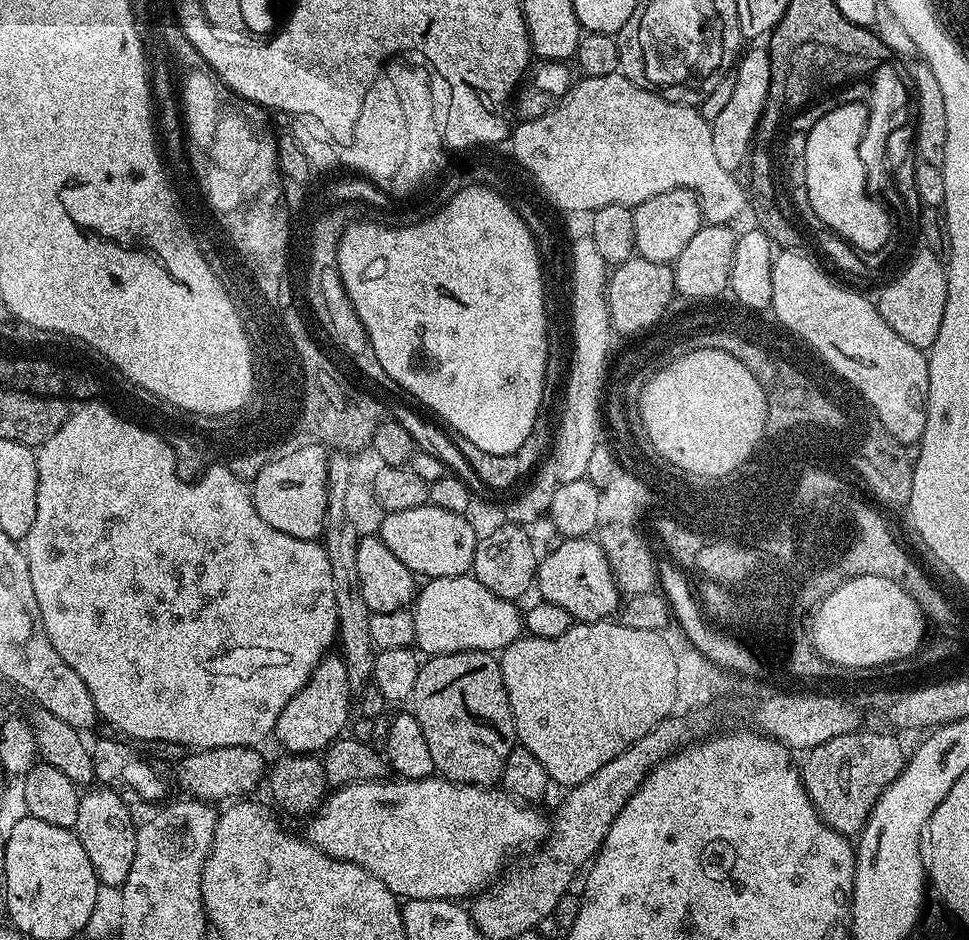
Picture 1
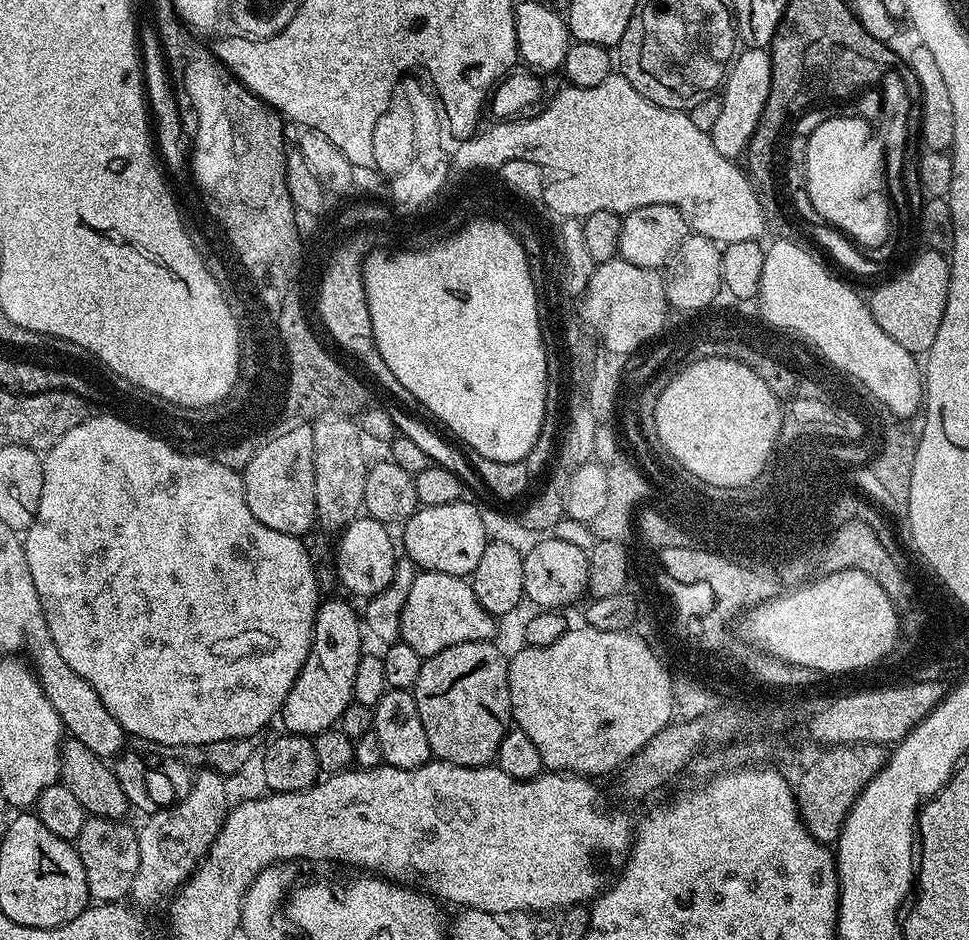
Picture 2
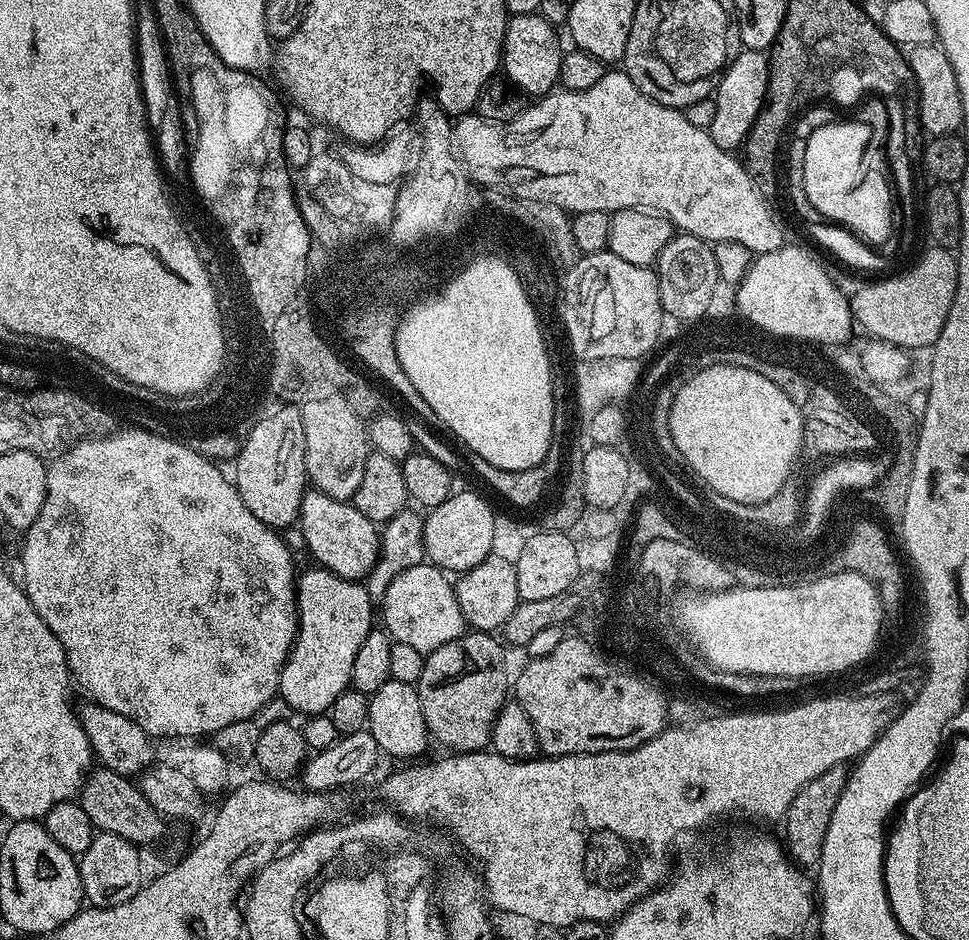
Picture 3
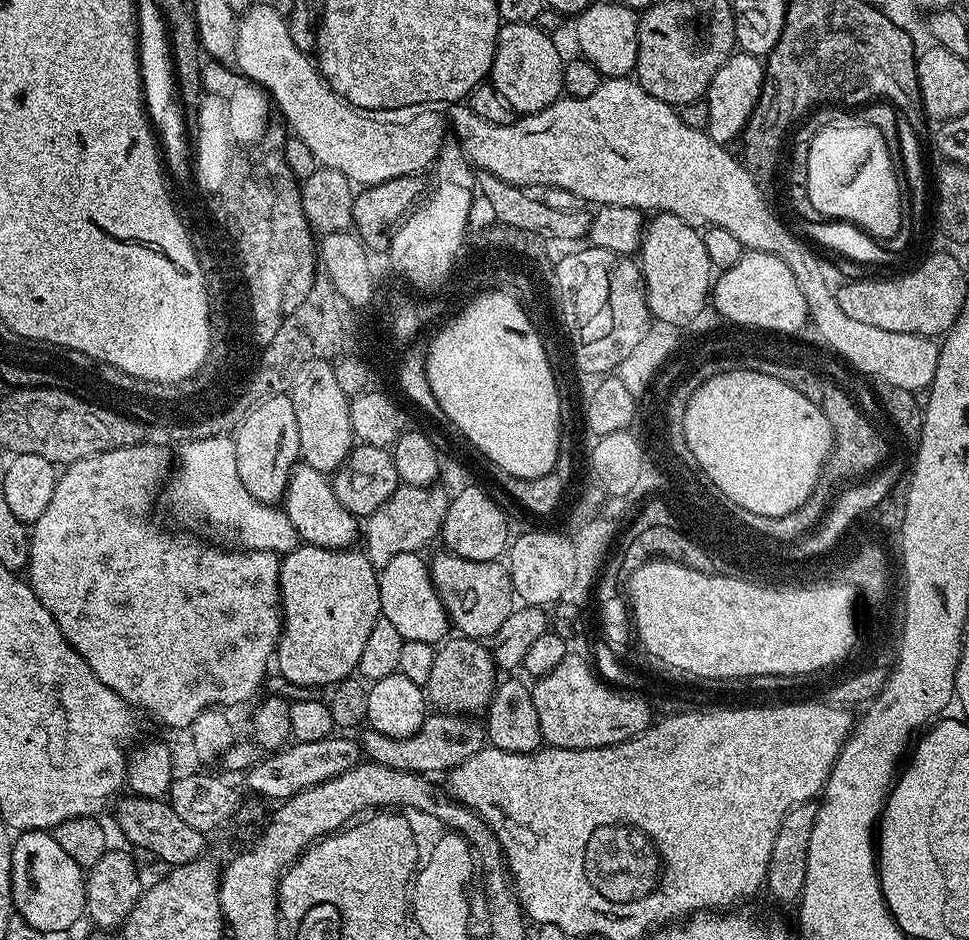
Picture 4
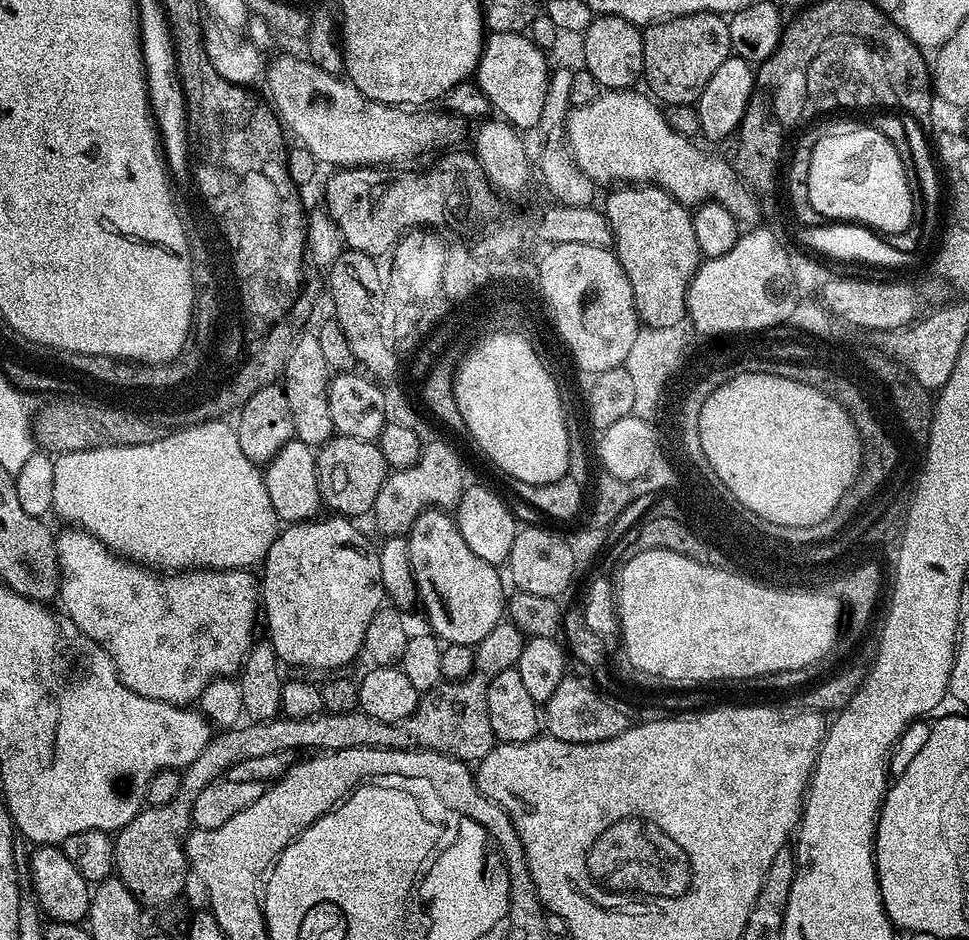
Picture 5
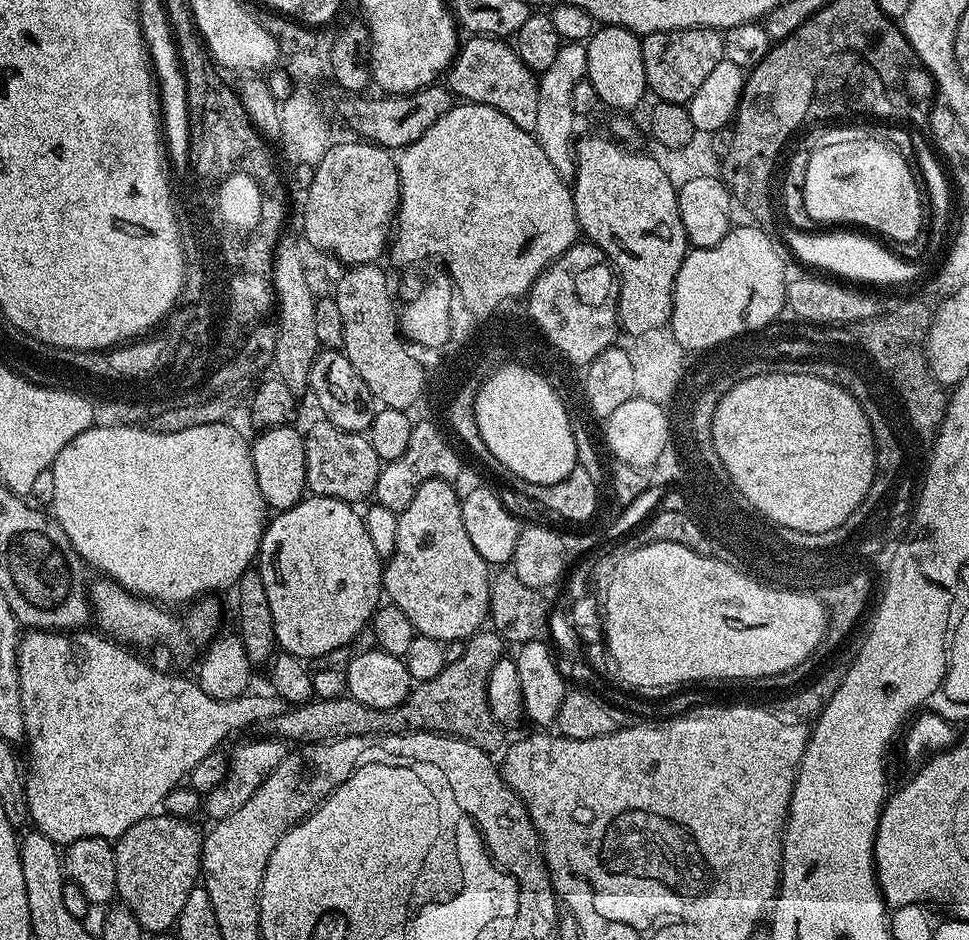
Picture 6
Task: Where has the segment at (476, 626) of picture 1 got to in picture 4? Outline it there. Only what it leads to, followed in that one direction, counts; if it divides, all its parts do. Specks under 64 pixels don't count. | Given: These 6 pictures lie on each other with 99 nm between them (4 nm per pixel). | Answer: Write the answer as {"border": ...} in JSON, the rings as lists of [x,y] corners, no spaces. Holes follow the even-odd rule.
{"border":[[[418,552],[398,554],[386,567],[379,569],[380,614],[390,621],[405,640],[436,646],[449,635],[448,612],[436,593],[432,574],[425,557]]]}

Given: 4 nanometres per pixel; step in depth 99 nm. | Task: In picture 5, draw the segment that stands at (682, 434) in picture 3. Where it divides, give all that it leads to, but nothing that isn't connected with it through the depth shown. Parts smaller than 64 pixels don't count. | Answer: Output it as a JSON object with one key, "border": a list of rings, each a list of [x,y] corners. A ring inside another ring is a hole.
{"border":[[[745,373],[742,376],[727,380],[723,391],[717,392],[712,400],[708,401],[707,408],[704,408],[703,419],[704,446],[711,456],[716,471],[724,477],[724,486],[736,492],[749,508],[764,513],[769,520],[780,521],[782,524],[812,524],[812,521],[820,520],[828,513],[836,499],[844,499],[844,496],[851,490],[857,477],[861,475],[862,465],[865,463],[866,444],[861,439],[859,430],[852,420],[850,413],[844,408],[843,403],[827,392],[820,392],[814,386],[804,385],[802,382],[790,378],[778,377],[772,373]]]}

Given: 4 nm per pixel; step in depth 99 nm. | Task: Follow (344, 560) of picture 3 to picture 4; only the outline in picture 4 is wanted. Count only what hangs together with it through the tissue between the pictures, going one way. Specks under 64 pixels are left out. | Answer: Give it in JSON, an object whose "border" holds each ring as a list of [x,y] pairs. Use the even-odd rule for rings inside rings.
{"border":[[[303,462],[297,463],[288,483],[288,489],[284,491],[282,510],[290,518],[297,537],[305,544],[313,544],[314,546],[322,546],[323,548],[344,548],[348,550],[355,545],[352,544],[355,540],[357,543],[357,517],[352,516],[350,510],[346,510],[346,506],[342,506],[342,502],[338,502],[338,498],[334,498],[331,479],[325,473],[314,470],[314,466]]]}

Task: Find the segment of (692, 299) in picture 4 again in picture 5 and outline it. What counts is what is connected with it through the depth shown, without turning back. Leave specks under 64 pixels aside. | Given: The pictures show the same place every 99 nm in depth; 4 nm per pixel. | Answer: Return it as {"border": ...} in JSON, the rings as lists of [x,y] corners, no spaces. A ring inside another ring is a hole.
{"border":[[[654,184],[616,186],[609,192],[612,193],[605,198],[602,211],[612,231],[611,247],[622,262],[622,270],[626,270],[626,278],[632,286],[641,325],[650,328],[674,326],[683,307],[684,285],[688,281],[688,275],[694,275],[702,263],[698,238],[694,238],[692,212],[685,205],[679,204],[666,189]]]}

